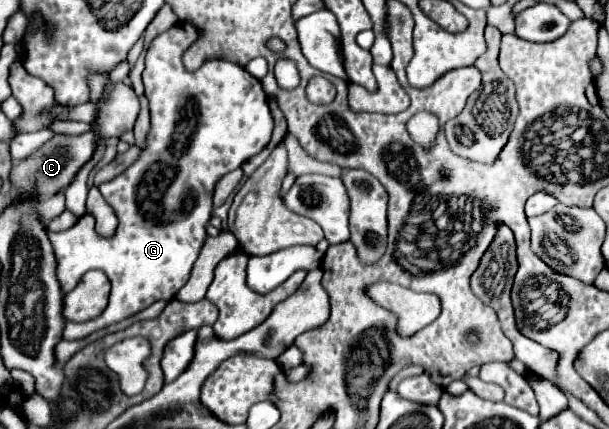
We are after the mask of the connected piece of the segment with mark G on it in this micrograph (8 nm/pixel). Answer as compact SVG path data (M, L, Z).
M177 23L169 31L155 37L147 49L143 83L151 109L151 129L147 133L145 147L131 167L127 167L109 183L99 185L103 199L113 207L119 219L115 235L111 239L97 235L95 219L91 215L79 217L79 221L69 231L47 231L57 257L57 279L61 281L63 293L69 293L79 283L79 277L89 269L101 269L111 281L109 305L103 315L85 323L66 323L63 339L67 341L81 339L97 329L119 323L153 305L155 301L171 301L175 293L187 283L189 271L207 237L205 227L211 219L211 197L215 183L225 173L237 169L243 161L257 155L271 139L273 119L261 81L247 73L245 67L223 59L209 59L201 65L201 69L187 71L181 57L195 39L197 29L193 25Z

